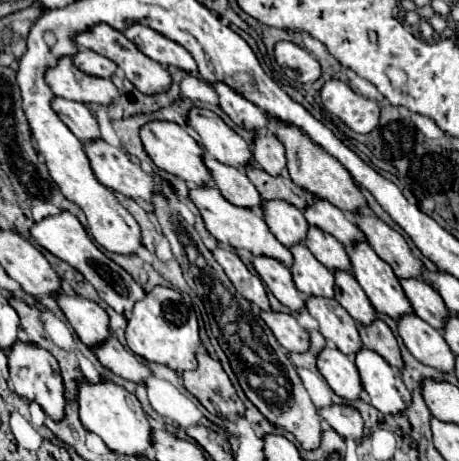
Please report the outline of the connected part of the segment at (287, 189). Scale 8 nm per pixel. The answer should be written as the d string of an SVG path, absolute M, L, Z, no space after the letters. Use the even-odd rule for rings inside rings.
M248 164L244 172L264 200L272 200L272 198L290 200L290 204L294 204L300 210L306 208L306 204L310 204L310 198L306 196L306 192L290 180L288 172L282 172L280 176L270 176L266 170L262 170L256 164Z

